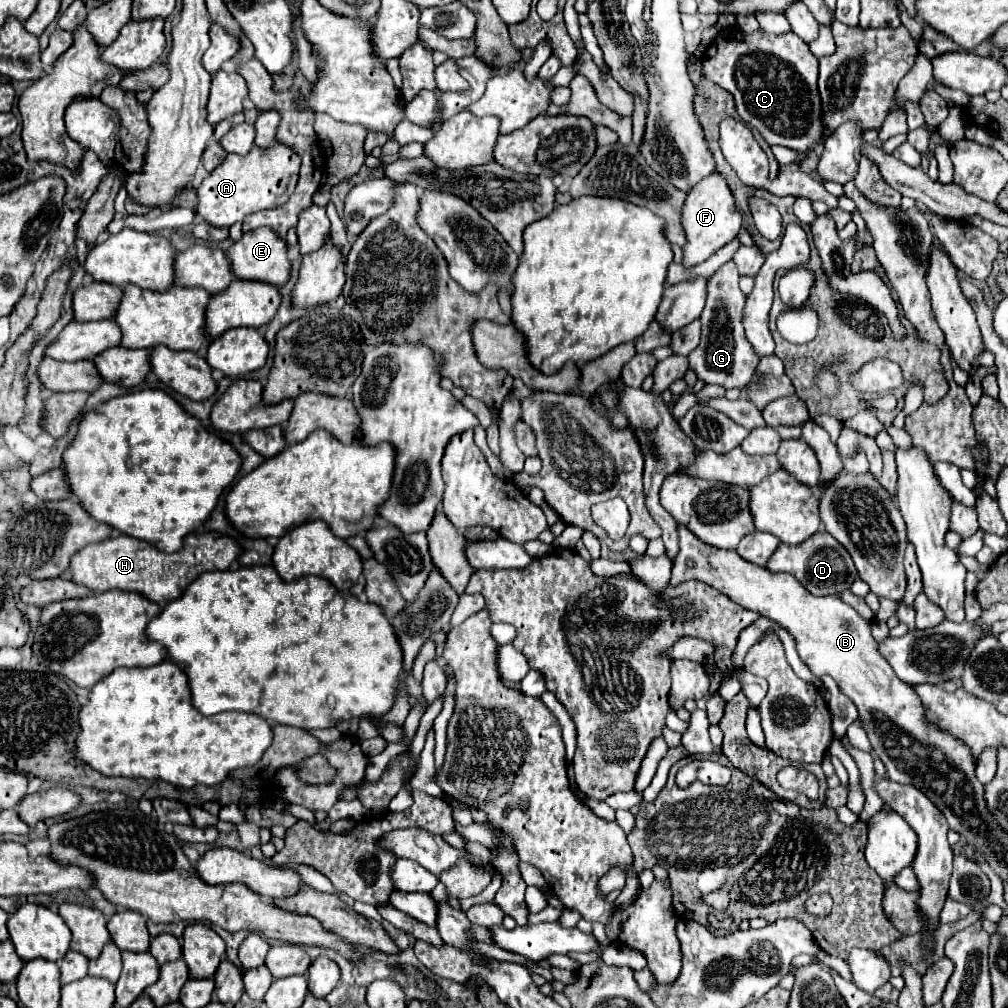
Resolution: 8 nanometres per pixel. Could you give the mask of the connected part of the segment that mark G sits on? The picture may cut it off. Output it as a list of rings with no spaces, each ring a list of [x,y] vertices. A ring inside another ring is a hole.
[[[734,262],[718,268],[714,278],[708,280],[708,300],[702,310],[702,340],[694,352],[690,352],[690,370],[706,384],[720,384],[726,390],[748,386],[756,366],[758,356],[746,340],[746,332],[742,328],[742,308],[746,296],[738,288],[738,272]]]

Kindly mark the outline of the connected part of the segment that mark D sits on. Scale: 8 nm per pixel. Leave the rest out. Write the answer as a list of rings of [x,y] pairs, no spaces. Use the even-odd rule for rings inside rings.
[[[818,532],[810,540],[798,544],[798,546],[778,544],[778,550],[774,550],[766,568],[772,572],[792,574],[814,596],[840,594],[842,590],[848,590],[850,584],[854,582],[854,578],[858,576],[848,550],[836,538],[832,538],[828,532]]]

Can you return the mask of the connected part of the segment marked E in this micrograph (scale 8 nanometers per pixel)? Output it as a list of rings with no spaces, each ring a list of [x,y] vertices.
[[[264,226],[258,230],[244,232],[242,238],[226,250],[226,256],[230,258],[232,274],[238,280],[254,280],[254,282],[266,282],[272,286],[282,286],[290,278],[290,260],[286,254],[286,242],[280,240],[272,230]]]

